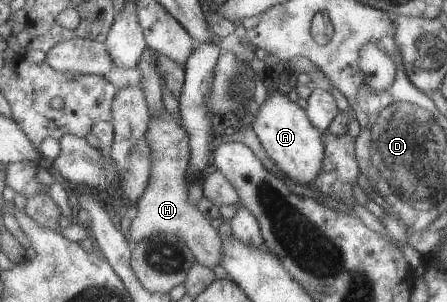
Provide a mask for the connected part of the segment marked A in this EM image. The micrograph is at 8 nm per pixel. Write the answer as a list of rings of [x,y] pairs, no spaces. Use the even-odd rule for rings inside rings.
[[[285,90],[268,92],[264,102],[259,105],[256,115],[250,116],[249,124],[267,156],[288,177],[311,183],[314,176],[319,174],[324,153],[321,142],[322,131],[310,123],[305,111],[296,102],[288,99]]]

